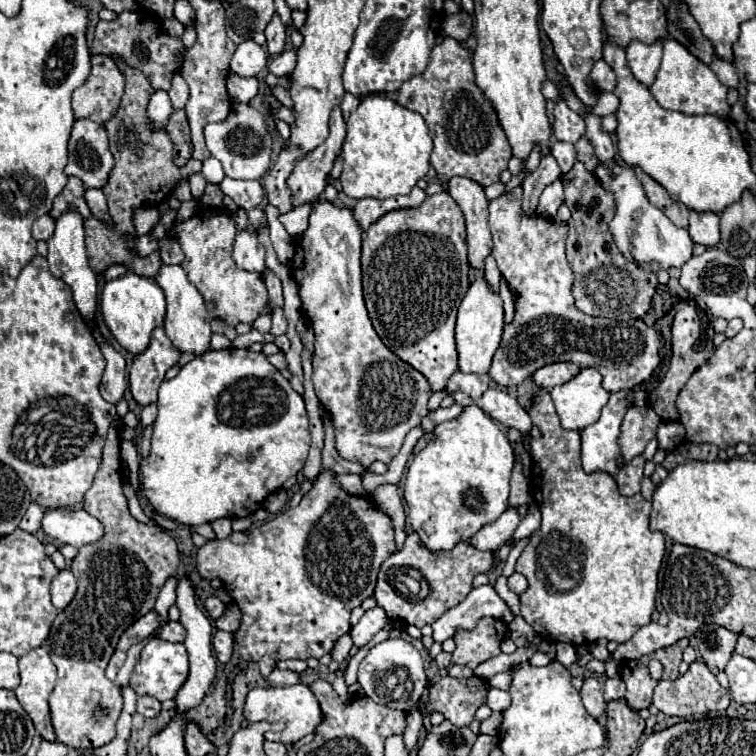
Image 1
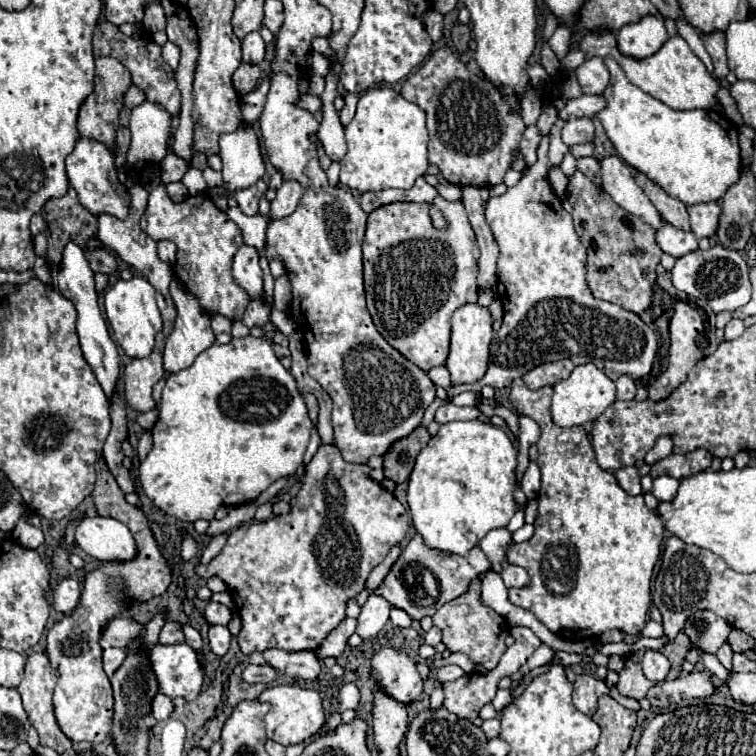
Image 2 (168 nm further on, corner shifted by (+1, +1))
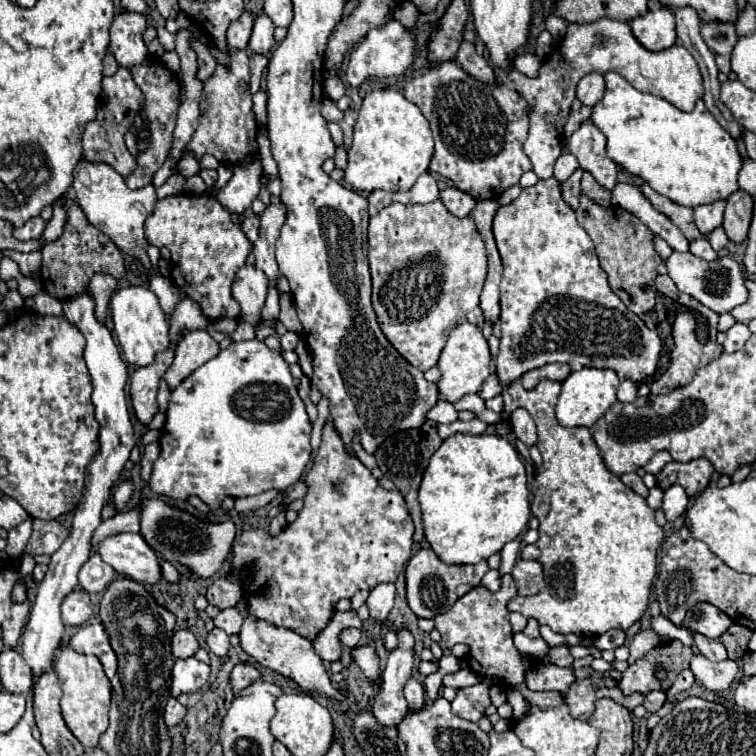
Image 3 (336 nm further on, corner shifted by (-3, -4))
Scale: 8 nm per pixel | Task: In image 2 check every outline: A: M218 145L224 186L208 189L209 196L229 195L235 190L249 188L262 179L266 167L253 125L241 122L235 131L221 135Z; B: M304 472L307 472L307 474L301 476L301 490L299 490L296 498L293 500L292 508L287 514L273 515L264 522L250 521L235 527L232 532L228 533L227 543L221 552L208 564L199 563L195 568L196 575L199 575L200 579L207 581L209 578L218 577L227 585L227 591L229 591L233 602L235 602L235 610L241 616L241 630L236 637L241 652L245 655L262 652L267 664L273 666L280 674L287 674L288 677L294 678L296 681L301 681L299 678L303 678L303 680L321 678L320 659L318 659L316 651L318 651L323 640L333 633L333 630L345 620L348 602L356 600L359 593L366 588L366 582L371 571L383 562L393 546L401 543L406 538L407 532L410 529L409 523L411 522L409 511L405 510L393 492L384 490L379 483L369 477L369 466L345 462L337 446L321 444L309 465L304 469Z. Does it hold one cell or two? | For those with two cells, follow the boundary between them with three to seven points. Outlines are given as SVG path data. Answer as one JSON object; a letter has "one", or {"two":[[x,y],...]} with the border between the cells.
{"A":"one","B":{"two":[[315,651],[312,649],[286,651],[270,647],[262,652]]}}

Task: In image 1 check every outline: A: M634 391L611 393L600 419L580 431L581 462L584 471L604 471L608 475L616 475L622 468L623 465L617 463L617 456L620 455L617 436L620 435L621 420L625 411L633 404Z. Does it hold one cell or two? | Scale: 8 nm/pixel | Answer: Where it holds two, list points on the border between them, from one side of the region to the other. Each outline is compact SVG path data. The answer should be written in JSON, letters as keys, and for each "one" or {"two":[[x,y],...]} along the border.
{"A":"one"}

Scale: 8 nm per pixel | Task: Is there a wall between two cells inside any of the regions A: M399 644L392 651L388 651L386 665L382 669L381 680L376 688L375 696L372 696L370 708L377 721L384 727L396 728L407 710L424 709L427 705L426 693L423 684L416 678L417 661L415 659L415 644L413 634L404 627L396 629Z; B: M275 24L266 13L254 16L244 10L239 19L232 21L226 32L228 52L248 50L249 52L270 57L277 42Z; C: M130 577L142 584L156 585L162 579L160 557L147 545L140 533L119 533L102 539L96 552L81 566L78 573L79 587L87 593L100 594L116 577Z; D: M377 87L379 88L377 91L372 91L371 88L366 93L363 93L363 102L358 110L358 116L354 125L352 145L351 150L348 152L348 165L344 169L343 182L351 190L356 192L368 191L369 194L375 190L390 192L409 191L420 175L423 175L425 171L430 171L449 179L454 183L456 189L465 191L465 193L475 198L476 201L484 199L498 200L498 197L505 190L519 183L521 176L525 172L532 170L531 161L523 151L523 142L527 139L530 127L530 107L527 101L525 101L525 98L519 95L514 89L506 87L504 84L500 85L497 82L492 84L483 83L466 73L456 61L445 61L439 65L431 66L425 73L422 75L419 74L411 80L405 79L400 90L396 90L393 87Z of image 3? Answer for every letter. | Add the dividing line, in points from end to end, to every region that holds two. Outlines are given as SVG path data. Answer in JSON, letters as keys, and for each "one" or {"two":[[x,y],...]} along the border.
{"A":{"two":[[414,675],[403,687],[403,696],[410,709]]},"B":{"two":[[254,16],[252,30],[247,43],[248,49]]},"C":{"two":[[96,551],[114,570],[117,576]]},"D":{"two":[[402,88],[404,96],[418,108],[429,123],[433,152],[428,170]]}}

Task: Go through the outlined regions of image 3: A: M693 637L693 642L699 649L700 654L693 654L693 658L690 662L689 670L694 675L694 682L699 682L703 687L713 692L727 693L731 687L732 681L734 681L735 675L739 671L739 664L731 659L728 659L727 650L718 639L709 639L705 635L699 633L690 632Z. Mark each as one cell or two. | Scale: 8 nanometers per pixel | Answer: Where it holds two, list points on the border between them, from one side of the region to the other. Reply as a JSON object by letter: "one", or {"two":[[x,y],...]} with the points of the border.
{"A":{"two":[[700,654],[711,660],[727,658]]}}

